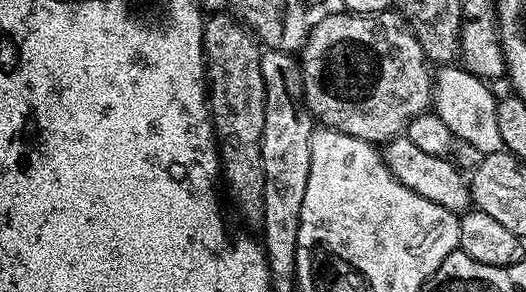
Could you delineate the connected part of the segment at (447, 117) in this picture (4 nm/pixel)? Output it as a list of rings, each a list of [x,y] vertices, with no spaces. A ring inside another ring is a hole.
[[[444,64],[434,74],[434,113],[440,117],[442,124],[450,128],[453,139],[466,145],[473,145],[482,154],[493,154],[504,149],[502,136],[498,132],[497,98],[492,94],[492,87],[483,78],[465,70],[460,64]]]

